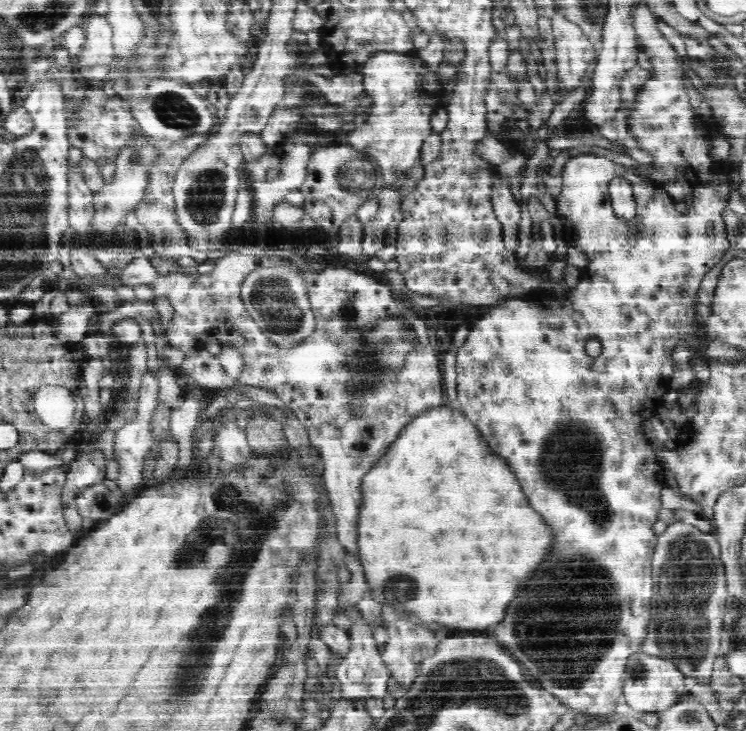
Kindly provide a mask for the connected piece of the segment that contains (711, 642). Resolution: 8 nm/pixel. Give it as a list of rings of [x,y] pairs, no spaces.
[[[674,522],[658,536],[658,548],[654,550],[654,602],[652,602],[652,620],[648,629],[646,642],[642,646],[648,654],[662,654],[671,659],[686,678],[698,678],[710,682],[712,663],[720,654],[720,631],[722,618],[727,611],[728,588],[726,586],[726,570],[722,561],[722,549],[718,539],[712,532],[700,532],[692,524]]]

